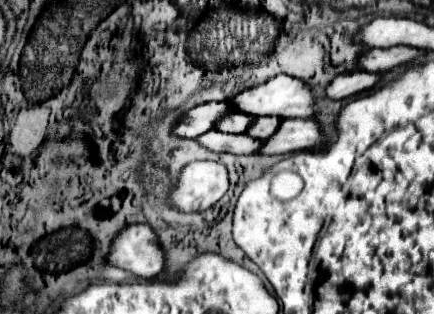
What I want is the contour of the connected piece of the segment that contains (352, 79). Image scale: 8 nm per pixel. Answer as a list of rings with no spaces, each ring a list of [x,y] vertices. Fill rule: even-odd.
[[[360,69],[346,71],[330,83],[328,95],[332,99],[344,99],[344,97],[372,89],[380,79],[382,79],[382,73],[370,73],[370,71],[360,71]]]

